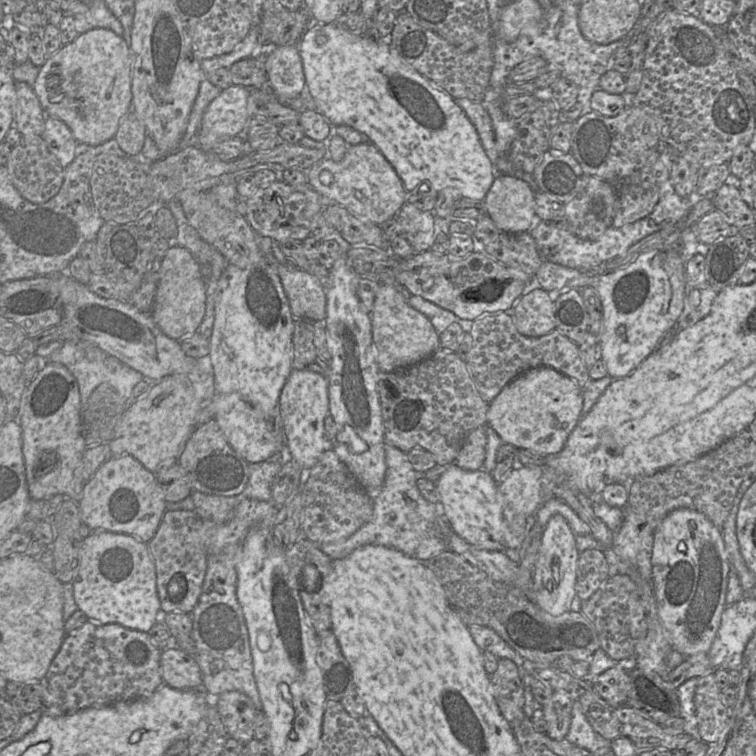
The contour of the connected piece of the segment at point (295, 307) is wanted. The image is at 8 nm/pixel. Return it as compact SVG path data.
M256 234L256 242L264 260L278 274L294 318L312 322L325 320L326 289L318 279L308 271L289 270L278 262L271 251L271 238Z

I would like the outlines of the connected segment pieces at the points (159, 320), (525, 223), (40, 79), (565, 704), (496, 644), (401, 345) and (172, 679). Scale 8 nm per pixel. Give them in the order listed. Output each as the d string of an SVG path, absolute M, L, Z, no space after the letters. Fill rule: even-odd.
M169 247L161 259L160 279L151 310L153 320L168 337L182 341L198 331L205 310L206 288L200 265L186 248Z
M497 174L484 200L484 212L504 233L529 232L536 222L535 192L510 174Z
M95 28L48 57L32 88L47 116L63 121L78 142L97 146L114 138L121 120L132 110L132 70L132 53L123 37Z
M554 690L541 709L547 722L547 734L554 740L563 740L570 729L574 699L564 690Z
M468 626L469 633L482 652L490 652L498 659L509 659L520 668L525 660L504 641L493 629L486 626Z
M380 284L370 316L376 361L380 371L393 372L412 366L441 348L440 334L430 320L411 307L396 286Z
M166 648L161 652L161 675L164 684L175 689L203 688L202 673L197 661L181 649Z

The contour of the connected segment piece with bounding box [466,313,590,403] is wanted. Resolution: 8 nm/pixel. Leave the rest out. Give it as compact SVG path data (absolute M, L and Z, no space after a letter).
M499 313L474 320L470 334L473 341L466 364L480 396L487 403L516 377L532 368L553 368L573 379L581 389L590 380L579 345L556 329L540 337L527 337L517 330L513 317Z

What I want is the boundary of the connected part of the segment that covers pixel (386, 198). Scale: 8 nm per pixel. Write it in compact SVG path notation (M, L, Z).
M371 142L349 146L344 159L335 162L326 157L306 171L308 185L318 192L330 204L337 204L361 220L384 226L391 221L407 202L407 191L393 166L387 161L380 150Z

